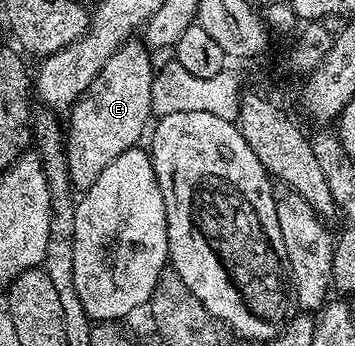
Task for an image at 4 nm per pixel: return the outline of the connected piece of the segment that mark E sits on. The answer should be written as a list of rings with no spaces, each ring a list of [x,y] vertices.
[[[130,39],[122,43],[115,55],[103,63],[103,71],[95,75],[91,87],[87,87],[83,96],[68,110],[65,158],[74,190],[89,189],[114,159],[119,159],[123,151],[134,148],[144,133],[146,136],[149,117],[153,113],[155,76],[155,64],[148,52],[150,50],[140,40]]]

